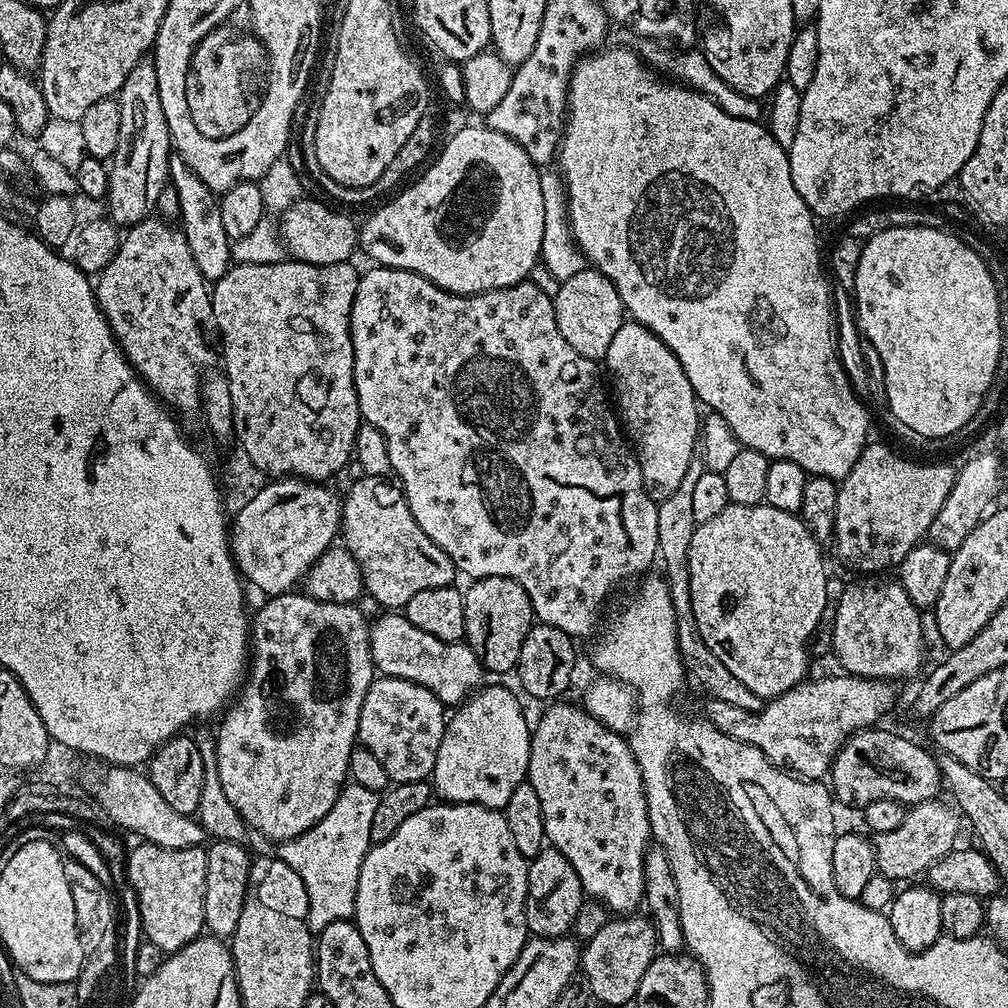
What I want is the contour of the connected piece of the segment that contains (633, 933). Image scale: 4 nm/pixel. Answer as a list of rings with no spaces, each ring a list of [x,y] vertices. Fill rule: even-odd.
[[[620,914],[610,918],[594,938],[590,938],[580,953],[582,976],[588,979],[587,991],[604,1004],[631,1005],[638,994],[638,982],[658,955],[656,928],[644,914]]]

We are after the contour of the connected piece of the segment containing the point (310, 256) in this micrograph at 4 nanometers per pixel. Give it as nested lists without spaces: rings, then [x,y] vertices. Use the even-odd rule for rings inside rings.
[[[298,199],[279,217],[278,231],[287,255],[293,260],[317,266],[351,261],[351,256],[358,252],[357,221],[352,221],[344,212],[335,212],[334,209],[327,208],[332,206],[323,199],[320,200]]]

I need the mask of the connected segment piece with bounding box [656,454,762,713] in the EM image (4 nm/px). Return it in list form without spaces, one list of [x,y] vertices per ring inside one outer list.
[[[703,455],[692,457],[690,466],[686,466],[686,475],[670,498],[659,501],[658,504],[658,553],[659,563],[664,563],[663,575],[668,582],[670,598],[674,602],[674,618],[676,619],[676,633],[678,634],[678,650],[684,663],[685,673],[700,688],[708,691],[707,695],[713,700],[730,702],[730,706],[738,706],[747,712],[758,712],[762,707],[762,701],[754,690],[749,690],[741,680],[726,667],[702,642],[702,634],[698,634],[698,622],[694,622],[694,610],[690,602],[690,570],[688,569],[688,555],[690,554],[690,542],[694,538],[696,519],[694,518],[694,485],[698,478],[706,470],[706,460]]]

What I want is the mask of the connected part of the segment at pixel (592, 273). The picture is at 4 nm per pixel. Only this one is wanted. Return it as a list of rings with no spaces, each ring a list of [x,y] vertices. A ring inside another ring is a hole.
[[[585,266],[578,274],[574,274],[574,278],[560,281],[560,289],[554,297],[554,303],[558,330],[562,330],[562,338],[566,338],[566,342],[570,342],[570,346],[574,346],[578,354],[597,362],[603,361],[610,350],[610,341],[613,340],[614,334],[618,334],[620,327],[626,323],[626,309],[614,282],[595,268]]]

